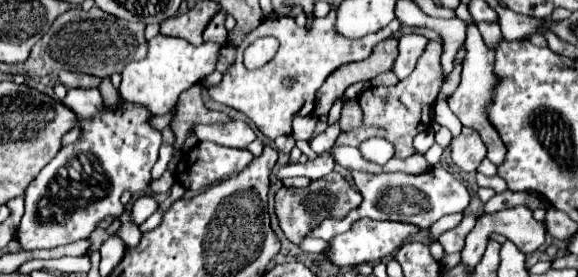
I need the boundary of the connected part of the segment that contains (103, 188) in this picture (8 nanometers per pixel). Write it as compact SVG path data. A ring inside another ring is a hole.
M98 88L90 90L68 90L66 98L62 100L66 106L70 106L78 116L82 124L82 136L78 142L62 148L52 162L48 162L42 172L32 180L30 188L26 188L26 212L18 228L18 242L22 250L38 250L38 248L56 248L60 244L70 244L82 238L88 238L98 222L112 216L118 218L122 214L122 202L120 196L128 188L132 194L142 192L150 184L150 170L158 160L158 148L162 144L162 136L158 130L154 130L148 124L150 112L144 106L136 106L130 102L124 102L116 112L104 112L102 96Z

